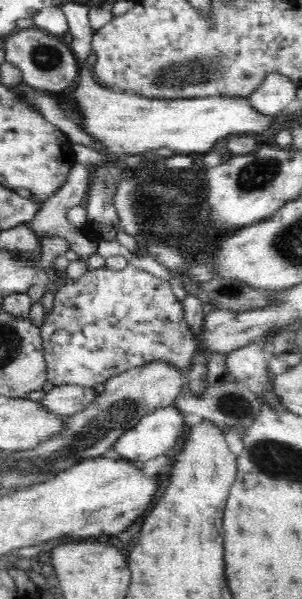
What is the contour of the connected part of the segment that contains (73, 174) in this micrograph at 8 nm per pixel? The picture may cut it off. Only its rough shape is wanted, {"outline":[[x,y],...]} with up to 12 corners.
{"outline":[[75,162],[63,186],[43,202],[29,227],[39,242],[63,237],[78,255],[95,244],[66,218],[83,204],[91,165]]}

